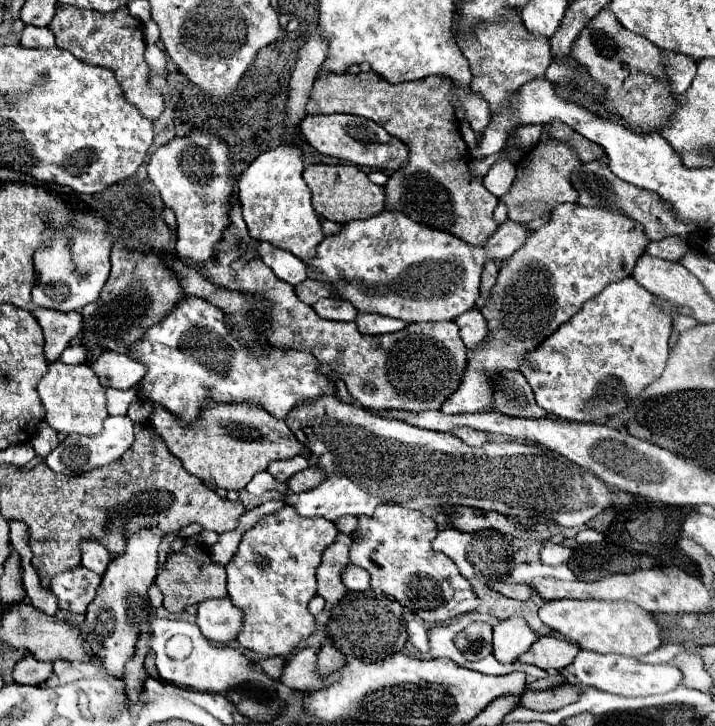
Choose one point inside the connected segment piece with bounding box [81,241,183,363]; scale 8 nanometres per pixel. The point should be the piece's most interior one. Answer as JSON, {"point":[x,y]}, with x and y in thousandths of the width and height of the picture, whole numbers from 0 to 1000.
{"point":[194,402]}

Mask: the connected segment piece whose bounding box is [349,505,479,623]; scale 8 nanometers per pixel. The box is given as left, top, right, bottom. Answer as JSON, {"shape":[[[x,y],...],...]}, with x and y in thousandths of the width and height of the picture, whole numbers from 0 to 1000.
{"shape":[[[530,696],[524,712],[502,712],[502,729],[494,734],[488,767],[494,778],[516,787],[522,814],[533,814],[561,828],[592,855],[628,855],[664,842],[670,825],[662,817],[659,803],[642,789],[639,778],[625,764],[603,756],[608,737],[611,723],[603,712],[558,696]]]}

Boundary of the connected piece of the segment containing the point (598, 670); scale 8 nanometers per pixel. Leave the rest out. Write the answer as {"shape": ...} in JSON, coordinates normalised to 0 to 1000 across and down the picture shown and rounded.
{"shape":[[[813,894],[801,910],[801,930],[813,944],[832,946],[857,957],[871,957],[871,960],[902,960],[902,957],[916,957],[916,955],[930,955],[938,952],[950,944],[952,927],[944,916],[938,913],[924,913],[924,916],[902,916],[891,908],[871,905],[871,902],[843,902],[832,897]]]}

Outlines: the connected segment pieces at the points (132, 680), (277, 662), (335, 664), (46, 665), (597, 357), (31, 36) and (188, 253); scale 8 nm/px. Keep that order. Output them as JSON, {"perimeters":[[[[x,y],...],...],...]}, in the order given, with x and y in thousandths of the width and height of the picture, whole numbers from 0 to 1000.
{"perimeters":[[[[186,905],[186,910],[178,913],[178,930],[175,930],[175,941],[178,941],[178,955],[183,957],[183,963],[189,966],[197,955],[200,938],[206,935],[206,927],[200,921],[200,908]]],[[[379,905],[379,908],[368,908],[359,913],[362,924],[368,924],[371,930],[387,935],[390,927],[393,927],[393,919],[396,919],[396,908],[393,905]]],[[[457,883],[452,891],[449,891],[449,899],[446,899],[446,924],[452,930],[457,927],[466,927],[469,921],[474,921],[474,916],[480,916],[480,902],[474,899],[474,894],[466,888],[466,883]]],[[[43,899],[18,919],[18,935],[32,944],[57,944],[74,927],[71,910],[52,910]]],[[[874,382],[849,393],[849,398],[821,415],[799,442],[787,445],[785,453],[757,470],[754,478],[734,486],[729,514],[740,525],[748,552],[765,572],[807,583],[846,583],[852,574],[871,569],[880,555],[927,514],[936,492],[936,459],[938,437],[916,420],[916,409],[905,398],[891,393],[885,382]]],[[[35,34],[32,48],[29,48],[29,62],[32,65],[77,65],[77,48],[71,45],[69,37],[49,37],[49,34]]],[[[270,178],[264,186],[245,189],[225,200],[206,225],[206,241],[222,260],[231,285],[242,288],[248,299],[245,348],[250,357],[276,368],[301,354],[301,337],[309,332],[312,318],[320,310],[323,271],[329,263],[320,200],[295,180]]]]}

